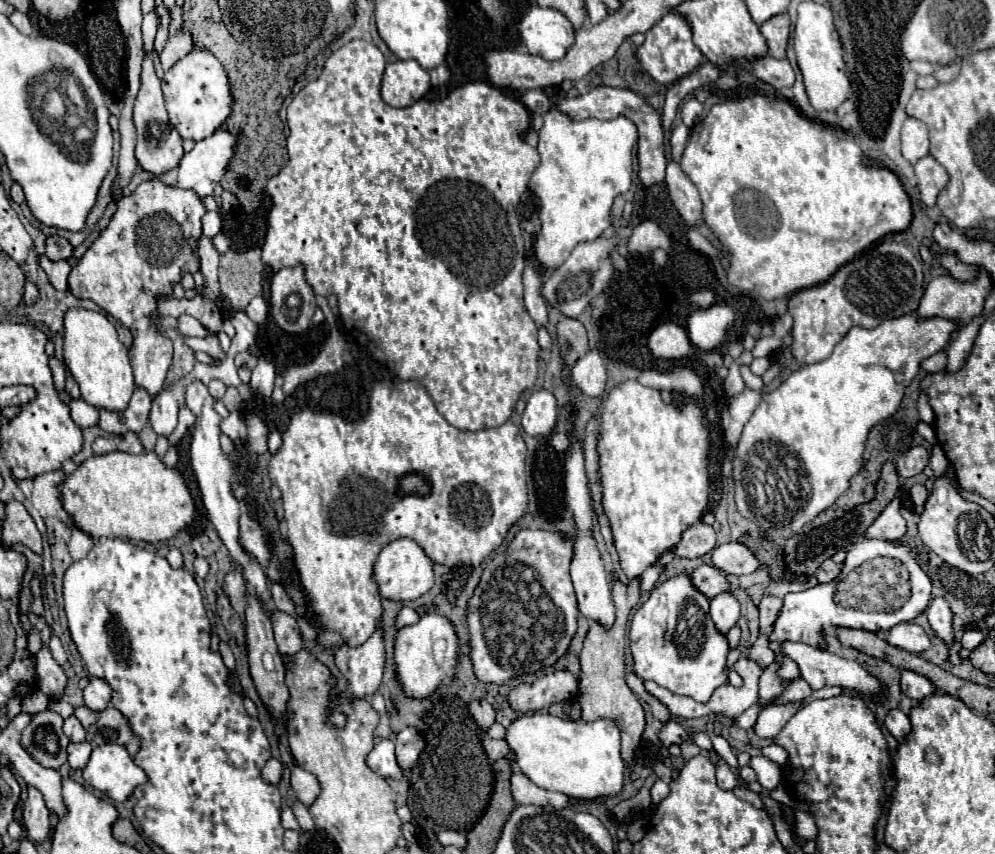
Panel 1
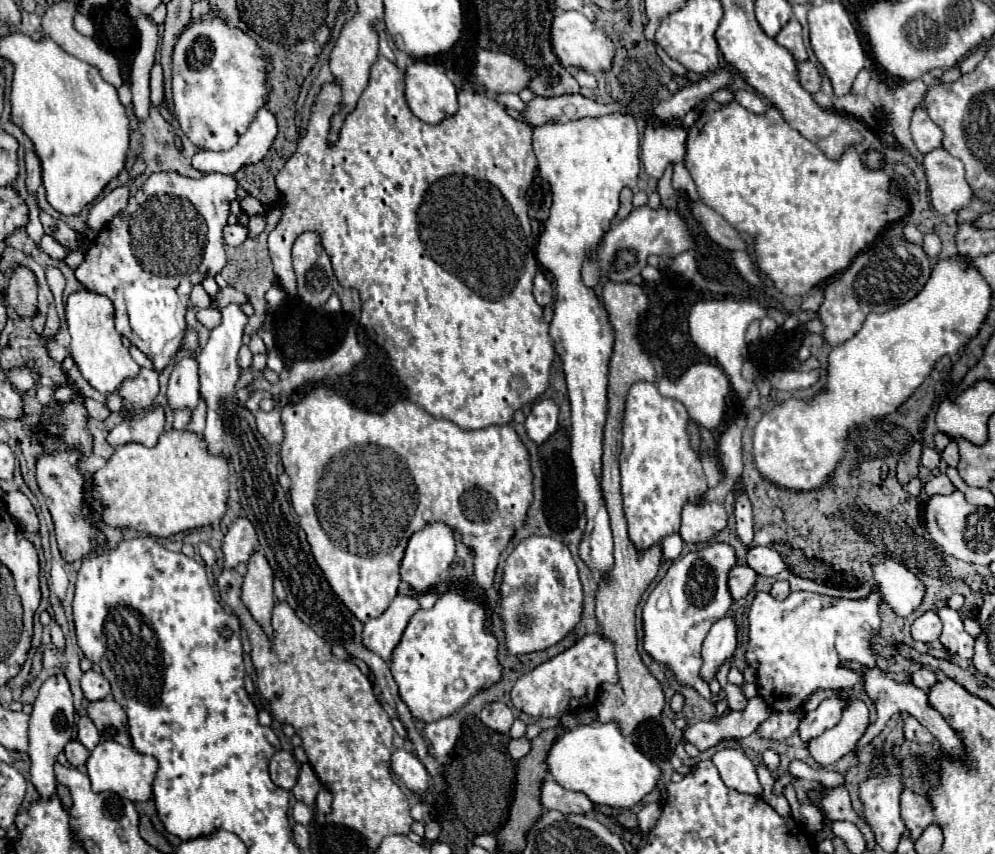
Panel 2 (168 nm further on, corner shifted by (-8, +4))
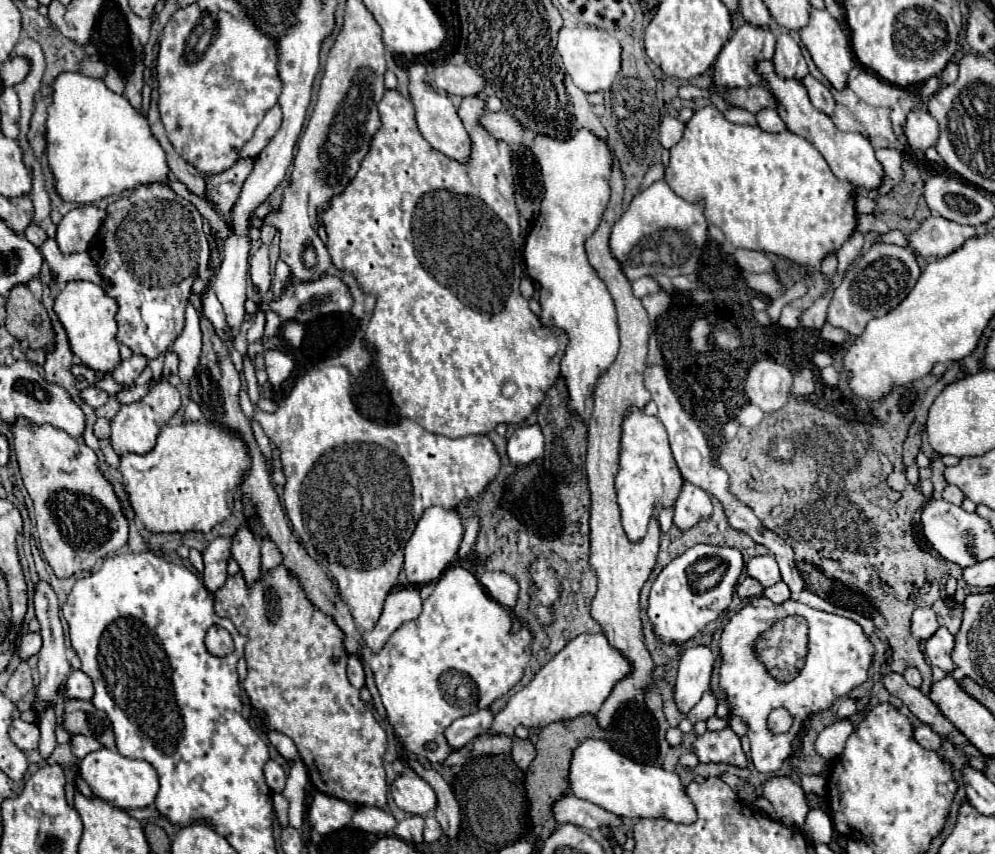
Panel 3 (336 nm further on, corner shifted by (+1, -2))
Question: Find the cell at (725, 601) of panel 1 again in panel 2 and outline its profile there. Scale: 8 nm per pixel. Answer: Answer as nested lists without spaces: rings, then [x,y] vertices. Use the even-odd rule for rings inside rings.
[[[730,616],[720,618],[712,630],[708,632],[704,646],[702,646],[702,678],[710,684],[712,694],[716,696],[720,692],[720,684],[716,680],[718,666],[728,660],[736,650],[736,620]]]

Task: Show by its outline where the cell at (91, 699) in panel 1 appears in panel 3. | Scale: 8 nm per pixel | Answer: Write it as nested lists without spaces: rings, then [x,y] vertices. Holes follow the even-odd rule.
[[[71,670],[65,676],[65,696],[77,698],[77,700],[91,700],[93,698],[93,684],[91,678],[81,670]]]

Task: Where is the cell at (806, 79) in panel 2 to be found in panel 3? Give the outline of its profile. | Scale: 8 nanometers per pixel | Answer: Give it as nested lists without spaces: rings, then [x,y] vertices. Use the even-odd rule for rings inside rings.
[[[807,74],[803,78],[803,86],[807,88],[809,98],[811,98],[811,104],[817,110],[821,110],[821,112],[825,112],[829,116],[835,112],[835,100],[833,100],[833,94],[829,92],[829,88],[825,88],[821,82],[817,82],[811,74]]]

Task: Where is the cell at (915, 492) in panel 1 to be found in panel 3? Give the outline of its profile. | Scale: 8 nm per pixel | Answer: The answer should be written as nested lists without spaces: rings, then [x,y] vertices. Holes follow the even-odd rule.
[[[947,484],[947,488],[943,490],[943,498],[947,500],[947,502],[951,502],[951,504],[961,504],[963,502],[963,498],[965,498],[965,494],[957,488],[957,486],[953,486],[953,484]]]

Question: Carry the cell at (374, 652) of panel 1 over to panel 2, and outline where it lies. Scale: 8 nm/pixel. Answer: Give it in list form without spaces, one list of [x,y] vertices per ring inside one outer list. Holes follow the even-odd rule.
[[[396,596],[382,616],[364,624],[362,642],[368,650],[378,654],[384,662],[390,662],[394,648],[398,646],[410,616],[418,610],[418,600],[412,596]]]

